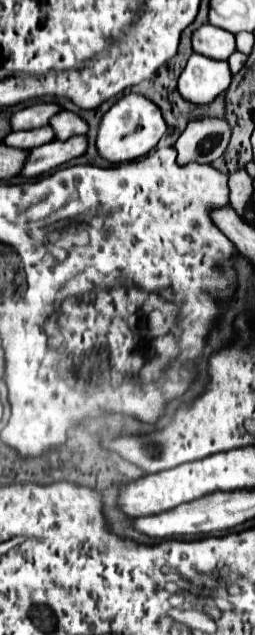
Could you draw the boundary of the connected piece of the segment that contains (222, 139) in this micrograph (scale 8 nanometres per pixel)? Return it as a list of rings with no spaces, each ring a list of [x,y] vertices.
[[[204,117],[190,121],[180,139],[176,141],[180,163],[212,163],[224,155],[230,143],[232,129],[224,117]]]

